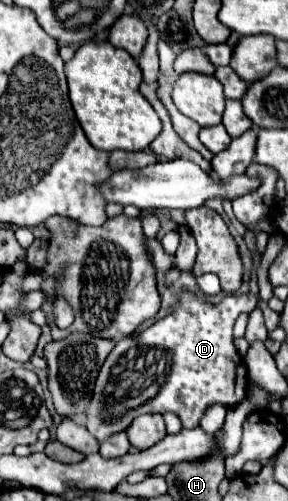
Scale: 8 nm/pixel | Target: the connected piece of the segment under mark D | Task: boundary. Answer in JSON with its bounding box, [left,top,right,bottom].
[85,290,255,442]

